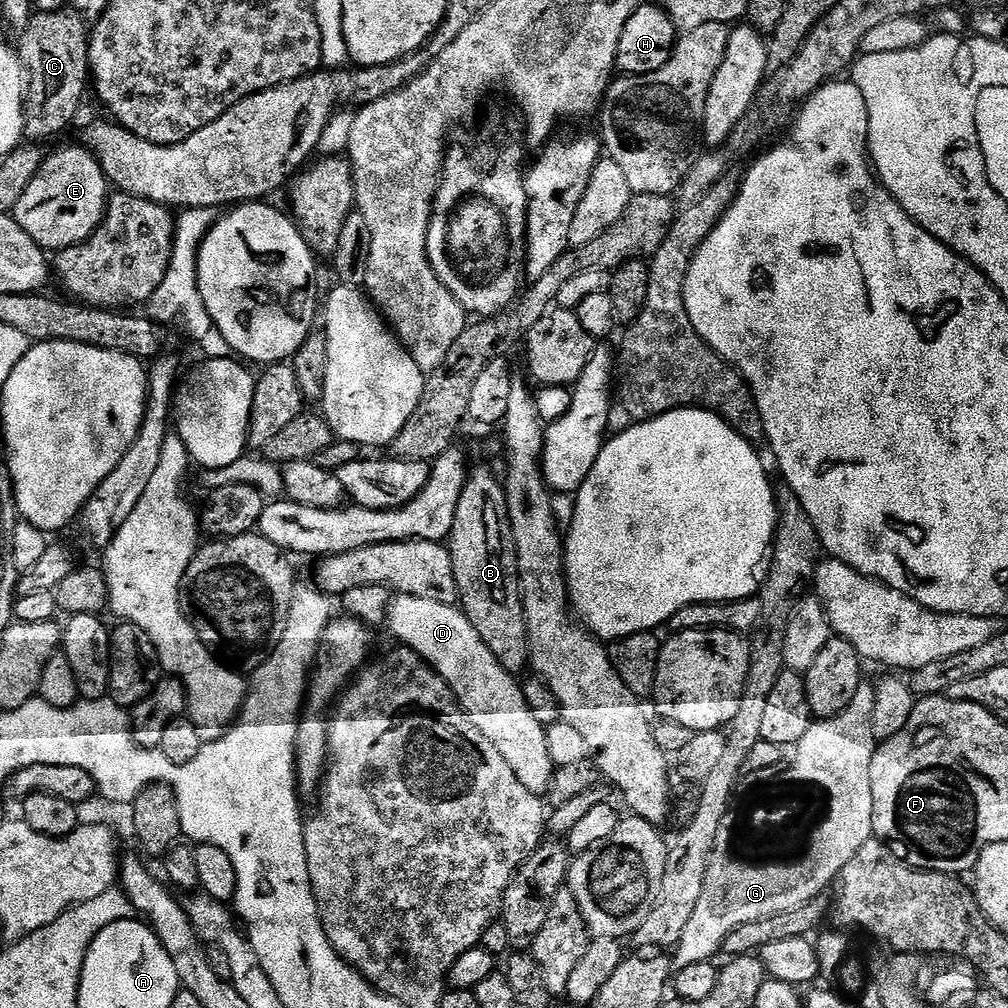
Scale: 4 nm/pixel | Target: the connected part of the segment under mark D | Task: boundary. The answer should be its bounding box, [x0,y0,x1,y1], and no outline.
[387,594,554,793]

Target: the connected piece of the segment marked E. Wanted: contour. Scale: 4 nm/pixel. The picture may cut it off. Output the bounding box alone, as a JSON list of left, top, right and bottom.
[16,147,110,250]

